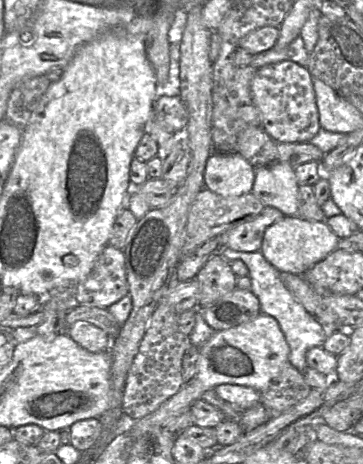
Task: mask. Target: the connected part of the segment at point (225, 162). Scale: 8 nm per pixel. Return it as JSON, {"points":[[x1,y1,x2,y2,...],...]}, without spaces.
{"points":[[236,152,212,153,204,171,204,188,224,197,251,192,255,168]]}

